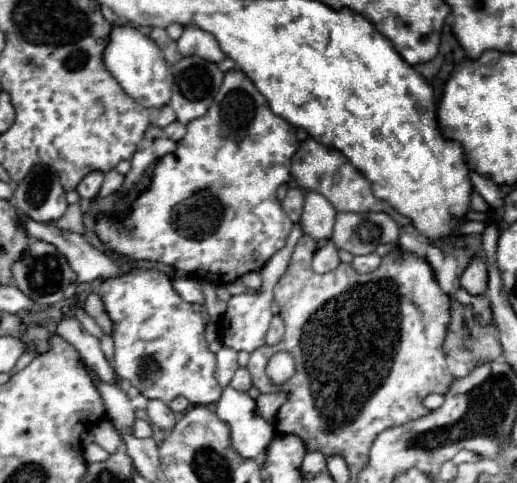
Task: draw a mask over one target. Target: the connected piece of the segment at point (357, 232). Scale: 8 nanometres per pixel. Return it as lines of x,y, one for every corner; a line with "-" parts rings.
337,213
333,245
353,255
369,255
381,243
399,239
399,225
387,213

